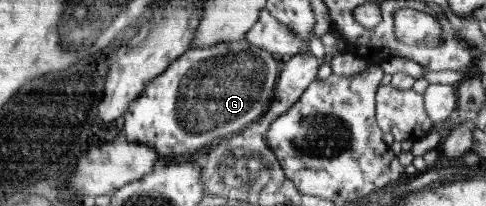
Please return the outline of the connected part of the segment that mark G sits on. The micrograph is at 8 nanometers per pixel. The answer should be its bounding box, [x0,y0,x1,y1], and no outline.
[122,37,279,158]

